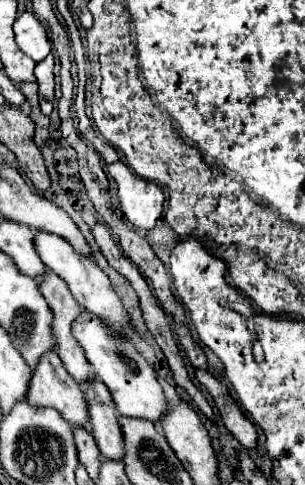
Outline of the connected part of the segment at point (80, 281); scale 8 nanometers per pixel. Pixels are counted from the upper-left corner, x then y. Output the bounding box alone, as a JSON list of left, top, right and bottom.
[33,232,127,332]

